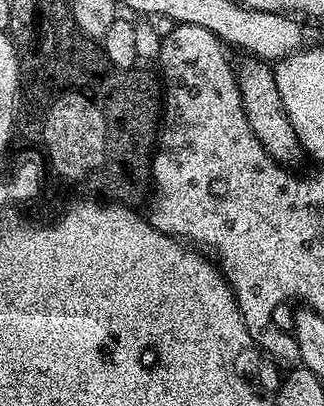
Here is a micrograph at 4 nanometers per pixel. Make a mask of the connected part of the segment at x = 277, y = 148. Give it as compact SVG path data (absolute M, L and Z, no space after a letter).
M245 57L245 60L235 67L237 73L237 88L243 101L243 109L247 113L247 121L251 131L267 149L267 153L276 163L297 165L303 152L303 144L299 138L298 128L293 126L288 109L283 105L283 97L279 93L279 85L274 68L264 59Z

